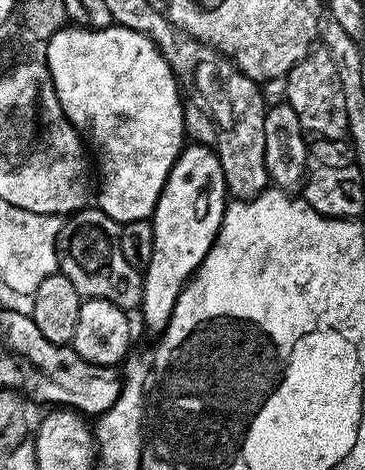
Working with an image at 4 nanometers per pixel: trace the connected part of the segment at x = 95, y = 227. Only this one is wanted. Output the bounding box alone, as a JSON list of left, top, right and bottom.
[57,209,143,313]

